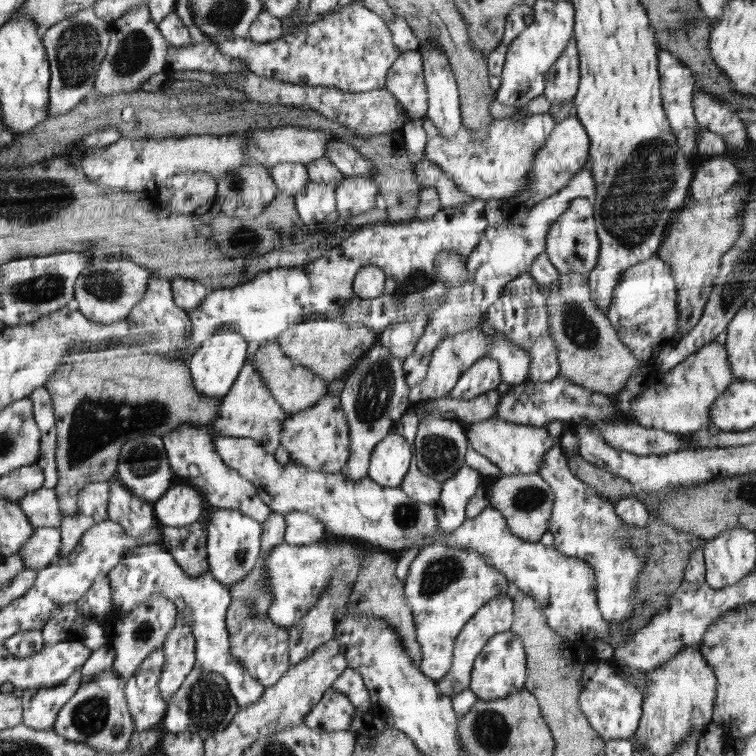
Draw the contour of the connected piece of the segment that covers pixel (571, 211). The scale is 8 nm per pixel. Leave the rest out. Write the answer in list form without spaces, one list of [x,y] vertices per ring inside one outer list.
[[[575,198],[550,227],[546,237],[545,253],[561,274],[584,274],[595,269],[599,262],[601,240],[592,201]]]

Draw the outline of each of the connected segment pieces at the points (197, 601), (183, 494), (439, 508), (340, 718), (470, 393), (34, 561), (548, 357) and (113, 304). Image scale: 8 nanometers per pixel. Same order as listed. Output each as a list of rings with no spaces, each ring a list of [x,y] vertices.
[[[158,544],[140,545],[127,550],[120,564],[114,566],[106,577],[111,586],[111,611],[116,614],[123,615],[131,611],[150,595],[162,595],[175,603],[178,614],[183,614],[195,635],[195,668],[221,674],[231,693],[235,695],[240,710],[254,704],[263,695],[265,686],[252,678],[246,667],[231,653],[227,627],[227,608],[232,601],[229,588],[216,581],[210,572],[204,573],[198,579],[190,579],[184,575],[174,557]]]
[[[177,483],[152,505],[160,525],[186,528],[204,516],[206,501],[200,490],[190,484]]]
[[[462,466],[452,478],[443,481],[442,496],[431,503],[439,530],[452,532],[466,519],[466,504],[483,482],[482,475],[470,466]]]
[[[329,687],[323,697],[305,714],[304,724],[313,731],[350,730],[355,706],[343,693]]]
[[[489,357],[480,358],[474,362],[474,366],[470,366],[468,370],[464,371],[458,382],[451,388],[448,396],[449,398],[456,398],[460,400],[472,400],[479,396],[479,394],[484,394],[485,392],[496,390],[497,386],[501,383],[500,376],[500,365],[496,363],[493,359]]]
[[[54,527],[36,528],[33,536],[29,538],[18,550],[24,561],[24,568],[38,572],[47,568],[59,554],[62,545],[62,534]]]
[[[529,273],[519,274],[503,287],[500,298],[488,306],[487,318],[490,328],[511,340],[514,346],[520,346],[530,356],[530,380],[538,383],[550,382],[561,374],[559,350],[555,340],[550,337],[550,322],[547,315],[547,298]]]
[[[106,256],[96,262],[96,266],[89,265],[84,270],[78,284],[75,286],[75,300],[78,302],[78,311],[99,324],[110,325],[126,319],[147,294],[148,281],[152,272],[131,257],[112,258]]]

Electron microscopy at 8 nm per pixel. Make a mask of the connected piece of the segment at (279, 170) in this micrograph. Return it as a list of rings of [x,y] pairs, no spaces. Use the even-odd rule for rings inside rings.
[[[286,162],[273,166],[271,175],[276,182],[279,193],[294,197],[303,192],[310,181],[307,167],[300,163]]]

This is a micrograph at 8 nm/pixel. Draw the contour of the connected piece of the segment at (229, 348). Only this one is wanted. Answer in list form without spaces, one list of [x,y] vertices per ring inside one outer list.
[[[228,326],[216,330],[216,334],[202,342],[202,346],[188,360],[196,390],[205,397],[222,400],[235,384],[236,377],[243,371],[251,348],[252,345],[243,335],[230,330]]]

